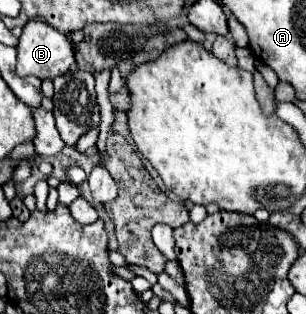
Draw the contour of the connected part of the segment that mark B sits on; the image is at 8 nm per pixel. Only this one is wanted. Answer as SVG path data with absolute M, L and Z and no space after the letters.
M32 19L24 25L24 31L20 35L18 43L18 63L16 63L16 75L28 77L34 75L38 79L54 79L58 75L64 75L74 65L74 47L66 35L56 31L54 27L42 23L42 19Z

